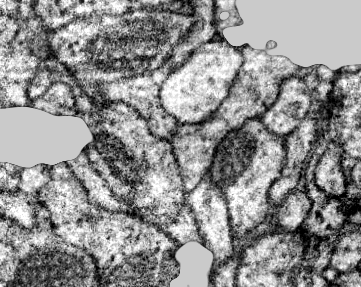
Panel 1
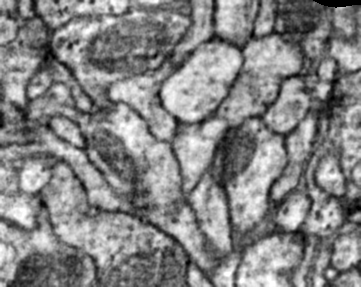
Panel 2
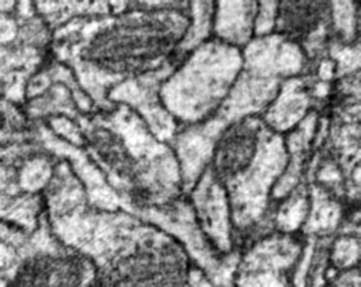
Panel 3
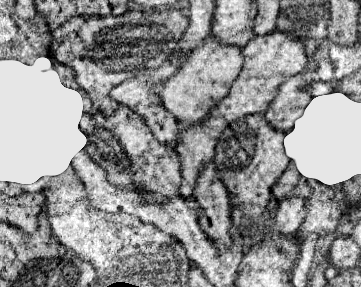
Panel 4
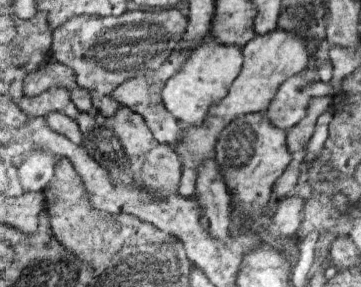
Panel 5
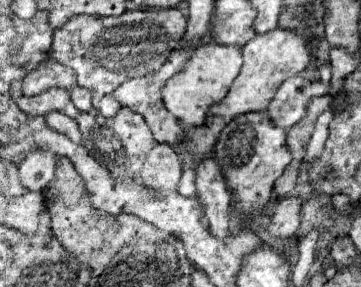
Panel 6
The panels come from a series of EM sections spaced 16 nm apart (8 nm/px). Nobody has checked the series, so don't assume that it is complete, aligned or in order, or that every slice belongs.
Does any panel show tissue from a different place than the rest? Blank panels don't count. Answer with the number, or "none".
none

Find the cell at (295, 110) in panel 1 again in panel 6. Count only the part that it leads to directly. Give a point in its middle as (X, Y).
(288, 107)

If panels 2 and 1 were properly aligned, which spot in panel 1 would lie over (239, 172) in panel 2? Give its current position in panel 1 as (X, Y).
(239, 172)

